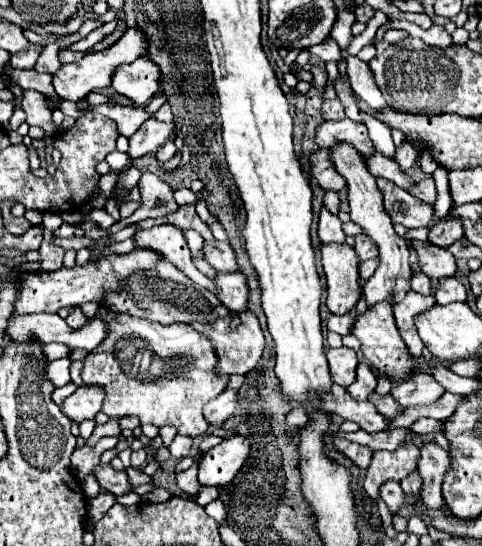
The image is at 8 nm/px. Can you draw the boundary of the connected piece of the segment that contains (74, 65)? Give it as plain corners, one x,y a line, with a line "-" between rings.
129,28
123,38
113,44
111,48
107,50
101,50
101,52
87,52
81,60
77,62
71,62
71,64
63,64
55,74
53,74
53,88
55,88
55,94
61,98
61,100
81,100
85,98
89,92
93,90
101,90
101,88
107,88
111,86
111,76
115,72
117,66
121,64
129,64
133,62
135,58
143,56
147,52
147,38
141,30
135,30
135,28

